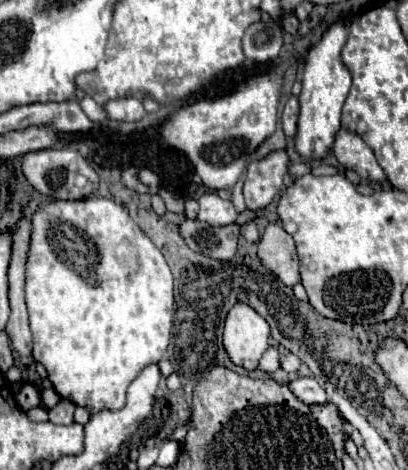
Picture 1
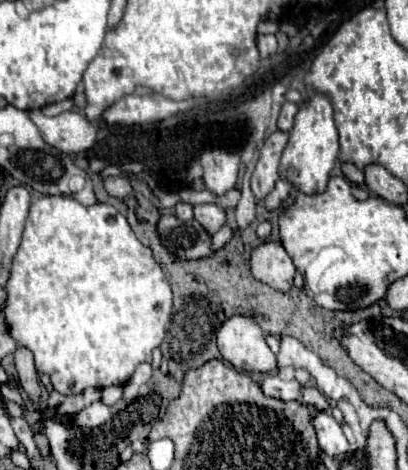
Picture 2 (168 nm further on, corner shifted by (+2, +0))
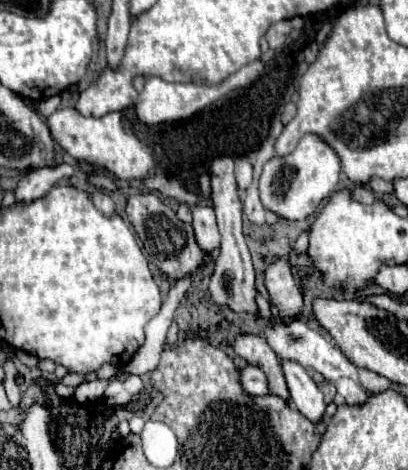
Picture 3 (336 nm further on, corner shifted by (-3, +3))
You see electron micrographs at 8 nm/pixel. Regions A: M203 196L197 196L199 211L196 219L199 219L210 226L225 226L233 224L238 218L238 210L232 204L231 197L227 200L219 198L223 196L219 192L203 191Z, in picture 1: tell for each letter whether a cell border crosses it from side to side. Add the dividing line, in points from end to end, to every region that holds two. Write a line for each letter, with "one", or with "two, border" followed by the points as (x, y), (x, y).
A: one

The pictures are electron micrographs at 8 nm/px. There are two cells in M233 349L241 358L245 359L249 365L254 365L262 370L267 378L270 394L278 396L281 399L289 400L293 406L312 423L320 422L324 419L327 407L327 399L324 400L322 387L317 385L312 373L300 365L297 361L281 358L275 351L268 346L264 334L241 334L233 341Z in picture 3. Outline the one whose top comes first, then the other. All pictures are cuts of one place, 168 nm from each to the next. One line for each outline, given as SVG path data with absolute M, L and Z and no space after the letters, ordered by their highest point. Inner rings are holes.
M241 334L233 341L233 349L249 365L262 370L267 378L270 394L289 400L289 392L278 354L268 346L264 334Z
M280 357L279 362L291 404L312 423L323 420L328 401L324 400L324 389L314 382L312 373L297 361Z

